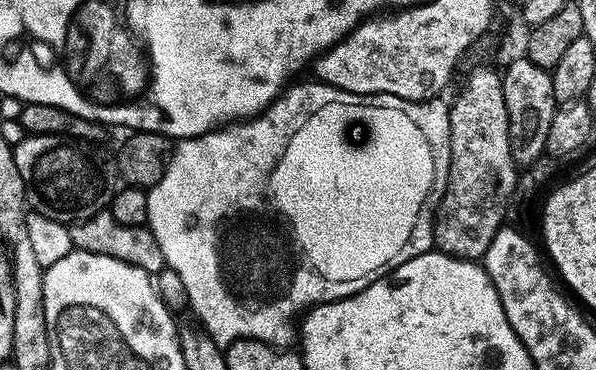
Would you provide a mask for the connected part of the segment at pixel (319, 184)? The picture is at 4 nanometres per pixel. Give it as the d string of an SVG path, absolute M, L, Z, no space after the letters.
M320 81L312 82L294 82L286 86L261 114L248 121L226 126L208 135L195 135L191 139L180 140L172 148L163 177L154 187L148 188L148 229L155 241L159 241L159 249L163 249L166 268L177 274L177 279L189 298L189 307L197 314L204 333L217 344L228 345L236 339L257 339L271 347L288 348L292 344L289 342L292 339L294 342L295 339L295 324L310 307L351 297L434 246L435 209L441 206L445 186L449 183L450 104L444 103L444 98L441 97L427 99L423 103L412 103L410 99L394 95L356 95Z

